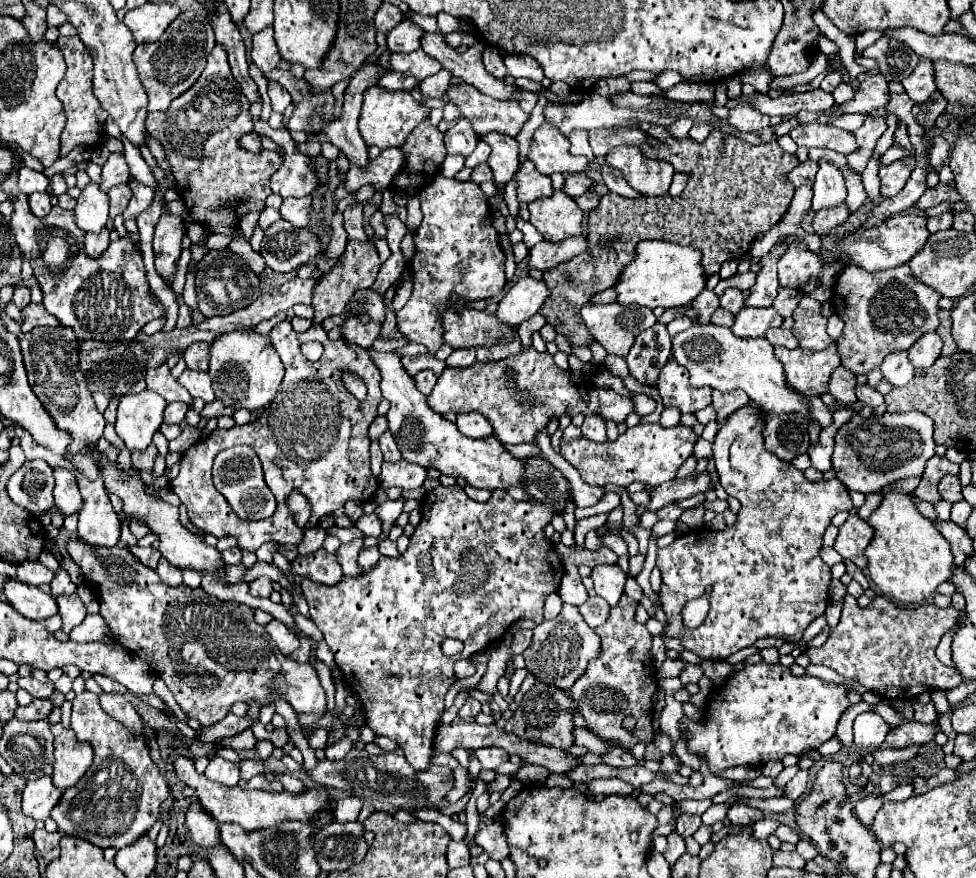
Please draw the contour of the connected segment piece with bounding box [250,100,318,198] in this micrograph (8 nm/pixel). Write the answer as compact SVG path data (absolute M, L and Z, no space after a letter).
M262 100L250 104L250 118L252 118L252 132L270 138L276 142L280 148L286 150L286 158L282 166L274 172L270 178L270 190L282 198L297 197L301 198L315 191L318 183L316 172L308 168L308 156L298 154L294 148L294 140L288 134L288 130L274 130L270 128L268 122L260 118L262 114Z

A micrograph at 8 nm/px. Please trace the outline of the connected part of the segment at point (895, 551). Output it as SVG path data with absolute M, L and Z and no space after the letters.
M898 490L884 492L880 506L868 518L868 524L874 528L874 536L864 550L870 578L880 588L882 596L898 604L920 604L930 600L936 594L936 586L950 580L954 570L950 544L936 532L934 524L918 512L912 496L914 494Z

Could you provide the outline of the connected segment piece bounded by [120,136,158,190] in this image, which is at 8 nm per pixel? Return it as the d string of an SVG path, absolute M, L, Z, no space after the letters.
M122 136L120 140L122 140L122 144L124 144L124 156L126 156L126 160L128 160L132 178L138 178L142 184L148 184L150 188L158 190L158 182L154 180L154 176L152 176L152 172L150 172L150 166L144 162L140 150L138 150L130 140L126 140L124 136Z

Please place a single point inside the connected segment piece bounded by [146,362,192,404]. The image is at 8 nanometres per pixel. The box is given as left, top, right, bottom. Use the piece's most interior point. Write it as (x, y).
(160, 380)

